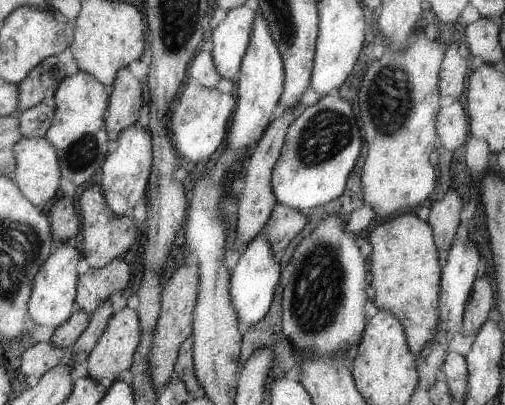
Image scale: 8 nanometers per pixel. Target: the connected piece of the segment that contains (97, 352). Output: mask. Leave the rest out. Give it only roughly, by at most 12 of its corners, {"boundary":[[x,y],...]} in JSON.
{"boundary":[[137,312],[109,320],[86,360],[88,376],[118,380],[142,340]]}

